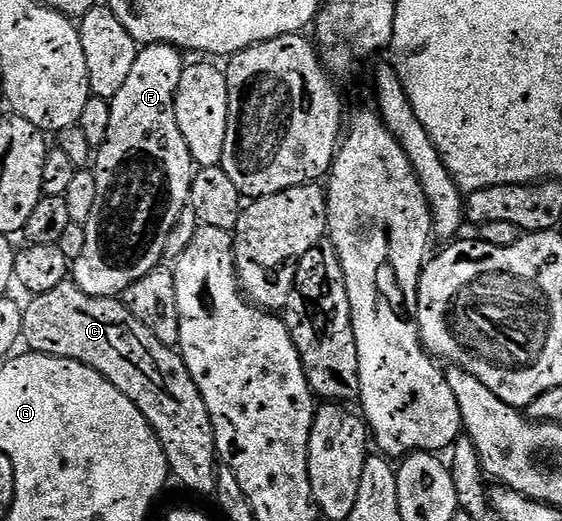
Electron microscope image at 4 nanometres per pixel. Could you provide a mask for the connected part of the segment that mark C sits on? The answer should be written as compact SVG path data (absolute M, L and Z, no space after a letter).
M65 282L31 299L23 309L23 343L33 352L77 360L98 370L138 406L156 431L171 475L192 492L215 493L218 457L212 419L179 351L150 334L119 299L93 295L79 283Z

